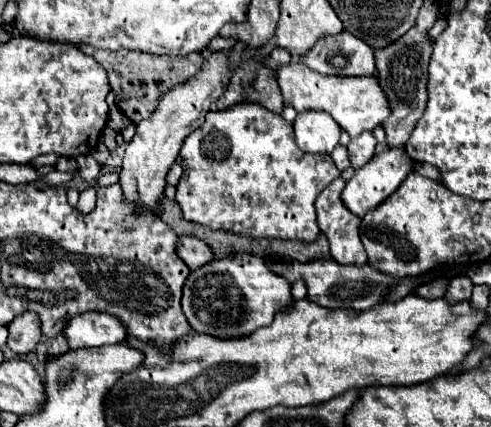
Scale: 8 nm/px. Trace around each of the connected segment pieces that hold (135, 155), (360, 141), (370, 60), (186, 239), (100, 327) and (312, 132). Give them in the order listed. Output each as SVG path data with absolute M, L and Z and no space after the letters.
M212 53L206 59L204 71L198 73L198 77L192 77L190 81L186 81L186 85L170 89L170 93L166 93L158 103L158 109L148 119L136 125L136 135L126 145L124 165L120 171L120 187L126 203L140 203L154 215L160 213L158 205L164 197L166 173L176 161L184 139L204 123L204 117L210 111L212 103L216 103L218 97L224 93L222 81L228 71L228 57L224 53Z
M366 131L360 137L352 139L348 143L348 157L350 157L352 167L358 169L358 167L366 165L374 155L374 147L376 147L376 139L374 139L374 135L370 131Z
M340 33L318 41L304 57L310 69L324 75L372 75L374 73L374 49L352 33Z
M178 235L176 253L190 269L196 269L196 267L204 265L206 261L214 259L214 253L210 251L210 247L206 243L202 243L200 239L190 237L190 235Z
M82 313L66 325L64 335L68 339L70 349L80 347L102 347L116 345L126 339L126 329L116 315L110 313Z
M300 113L294 121L294 141L304 153L332 153L340 131L328 113Z

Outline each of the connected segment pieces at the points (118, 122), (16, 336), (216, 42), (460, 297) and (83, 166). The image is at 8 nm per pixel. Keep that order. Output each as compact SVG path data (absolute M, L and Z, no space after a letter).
M115 104L109 108L109 113L107 126L116 132L121 132L130 122Z
M26 311L20 313L14 321L10 321L8 325L8 347L16 353L16 355L26 355L30 351L34 351L34 347L38 345L42 331L40 331L40 317L34 311Z
M215 37L214 39L212 39L212 41L210 41L210 45L206 53L211 53L220 49L230 49L230 47L232 47L232 45L236 45L236 43L238 43L238 41L236 41L236 39L234 39L233 37Z
M452 277L452 279L448 281L444 299L450 301L450 305L460 303L460 301L470 301L472 287L474 287L474 285L472 285L472 281L470 281L468 277Z
M84 155L78 159L78 175L90 183L100 175L100 165L90 155Z

